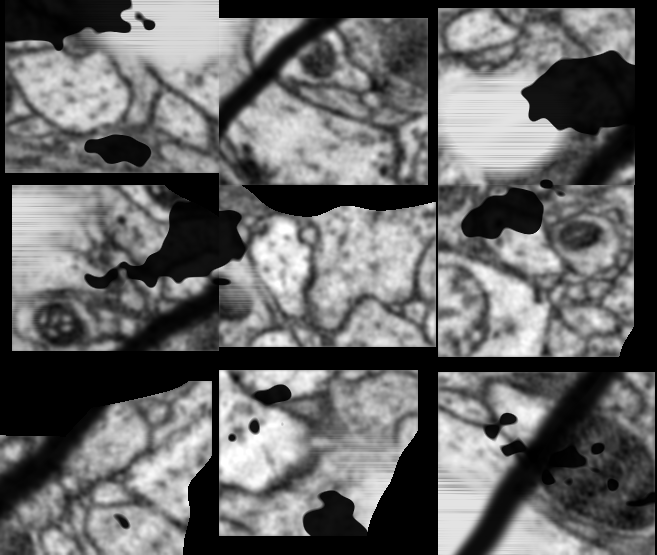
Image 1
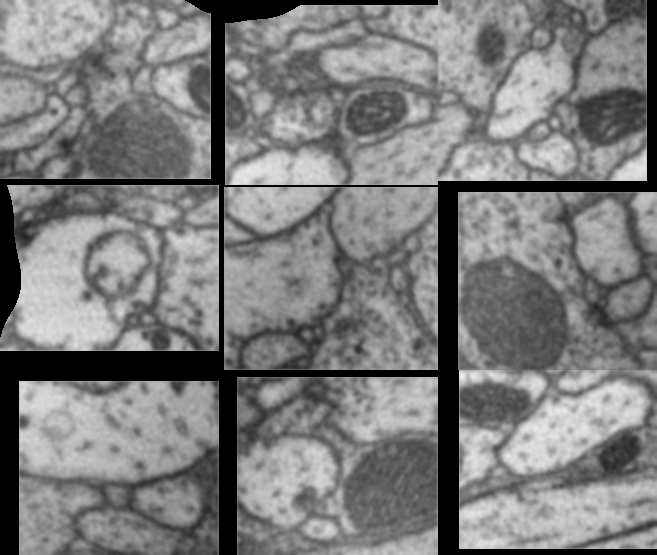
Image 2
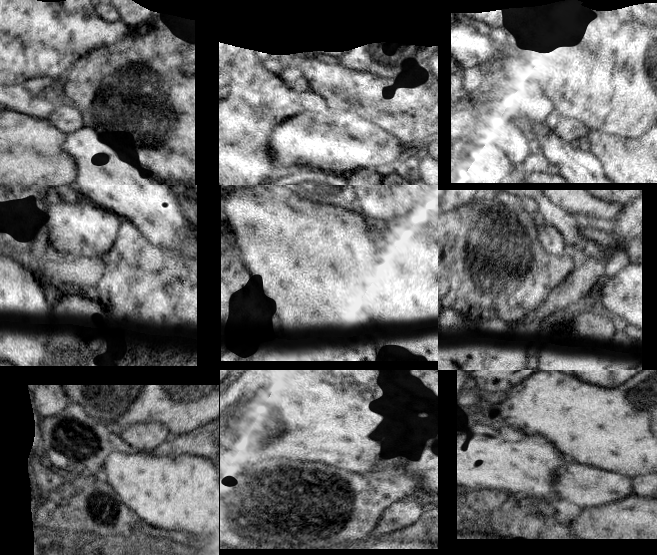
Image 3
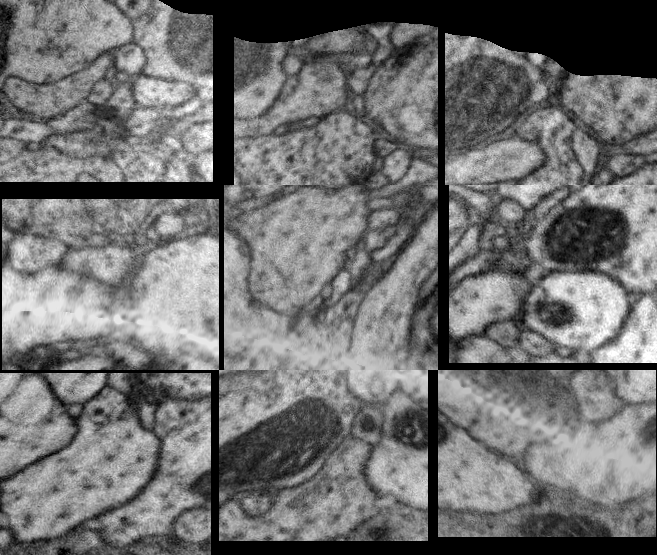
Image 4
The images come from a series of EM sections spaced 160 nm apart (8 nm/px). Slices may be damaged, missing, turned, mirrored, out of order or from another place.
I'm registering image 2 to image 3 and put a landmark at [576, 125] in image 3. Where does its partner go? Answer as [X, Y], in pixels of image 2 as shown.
[73, 56]

